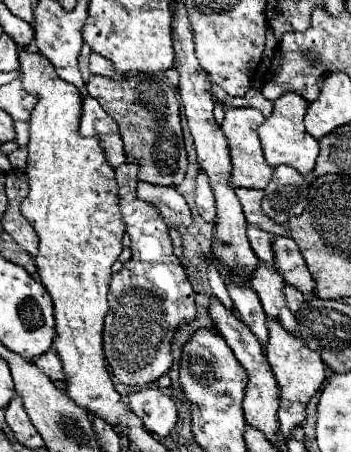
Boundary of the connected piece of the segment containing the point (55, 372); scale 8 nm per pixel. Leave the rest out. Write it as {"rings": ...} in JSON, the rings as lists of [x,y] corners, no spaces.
{"rings":[[[49,350],[49,352],[45,352],[43,356],[39,356],[39,358],[35,358],[35,364],[53,380],[53,382],[57,382],[57,380],[63,380],[63,370],[61,370],[61,360],[59,360],[59,356],[53,352],[53,350]]]}

